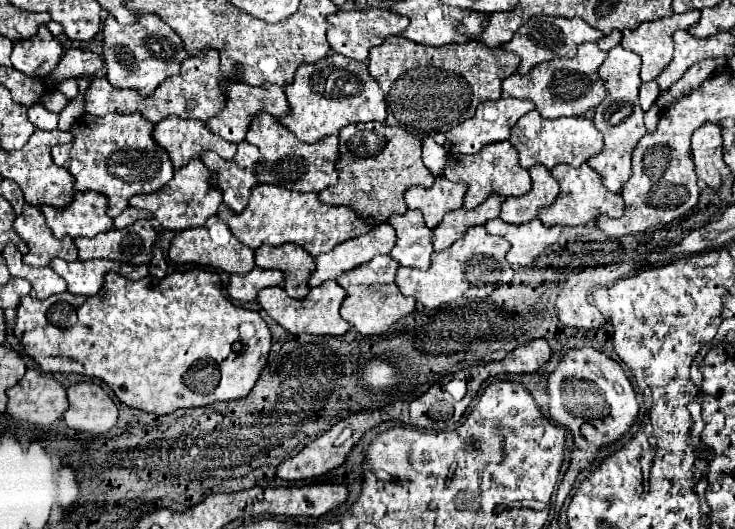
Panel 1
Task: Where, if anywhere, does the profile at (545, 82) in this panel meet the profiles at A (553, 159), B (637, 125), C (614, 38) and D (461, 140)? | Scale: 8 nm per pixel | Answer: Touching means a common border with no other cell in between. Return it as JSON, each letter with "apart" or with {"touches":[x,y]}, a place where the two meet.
{"A":{"touches":[556,117]},"B":{"touches":[602,80]},"C":{"touches":[600,48]},"D":{"touches":[521,98]}}

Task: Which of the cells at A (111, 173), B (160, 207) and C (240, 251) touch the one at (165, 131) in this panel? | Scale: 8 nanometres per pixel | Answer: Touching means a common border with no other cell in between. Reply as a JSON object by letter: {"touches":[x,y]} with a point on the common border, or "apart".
{"A":{"touches":[162,147]},"B":{"touches":[187,163]},"C":"apart"}

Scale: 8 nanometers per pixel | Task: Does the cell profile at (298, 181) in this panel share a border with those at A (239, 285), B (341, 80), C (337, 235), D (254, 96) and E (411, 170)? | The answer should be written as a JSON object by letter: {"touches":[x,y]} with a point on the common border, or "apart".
{"A":"apart","B":{"touches":[302,140]},"C":{"touches":[288,188]},"D":{"touches":[258,114]},"E":{"touches":[336,166]}}

